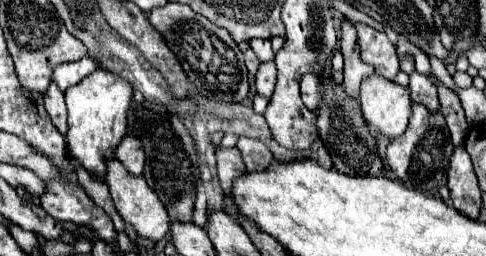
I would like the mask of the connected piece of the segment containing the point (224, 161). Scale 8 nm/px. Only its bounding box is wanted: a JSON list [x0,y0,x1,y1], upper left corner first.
[216,148,246,196]

